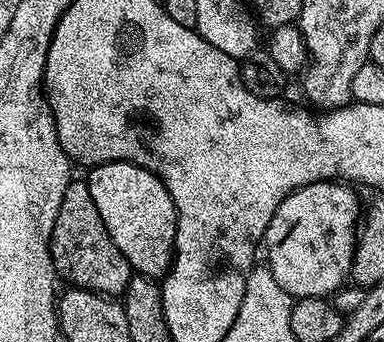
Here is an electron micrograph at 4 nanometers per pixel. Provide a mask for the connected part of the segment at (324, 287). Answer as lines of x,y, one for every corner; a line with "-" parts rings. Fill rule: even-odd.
341,181
309,183
289,194
275,209
275,217
265,230
263,251
269,254
267,265
275,281
287,294
297,299
329,297
346,286
359,234
357,195
352,189

